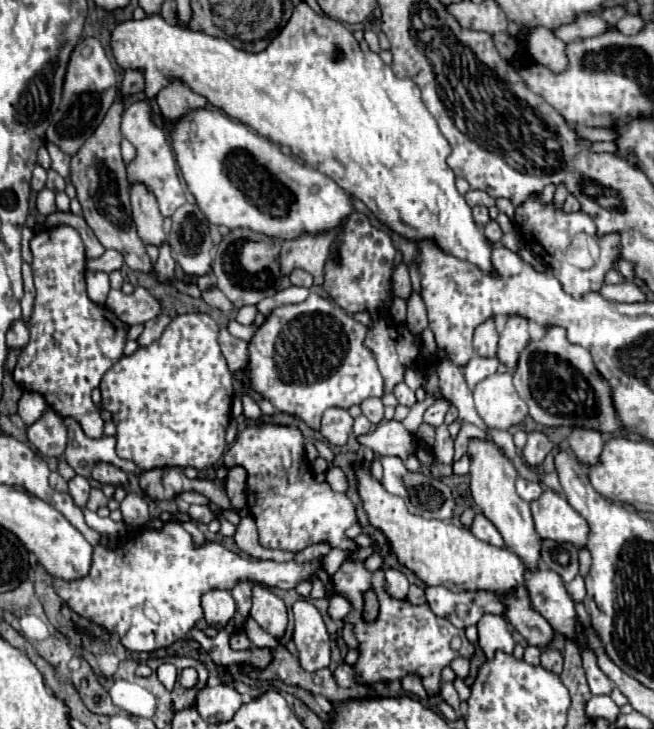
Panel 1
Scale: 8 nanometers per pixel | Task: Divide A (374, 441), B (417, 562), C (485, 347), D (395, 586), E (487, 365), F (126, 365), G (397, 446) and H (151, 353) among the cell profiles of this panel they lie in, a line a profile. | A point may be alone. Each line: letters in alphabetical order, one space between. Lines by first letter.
A G
B
C
D
E
F H

